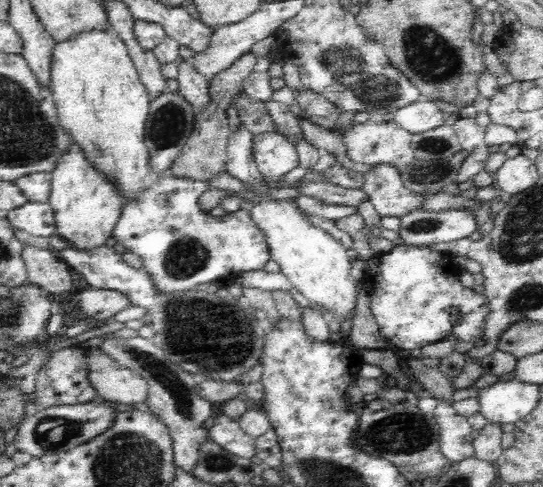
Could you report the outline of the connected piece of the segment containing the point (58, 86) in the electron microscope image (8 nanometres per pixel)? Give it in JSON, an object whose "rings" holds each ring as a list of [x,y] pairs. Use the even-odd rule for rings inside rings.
{"rings":[[[110,24],[102,29],[74,31],[65,41],[57,42],[52,47],[51,55],[50,91],[56,103],[60,126],[101,172],[115,179],[125,201],[127,198],[134,198],[139,190],[150,186],[158,176],[150,173],[150,155],[147,154],[144,143],[145,122],[151,98],[140,80],[124,39]]]}

